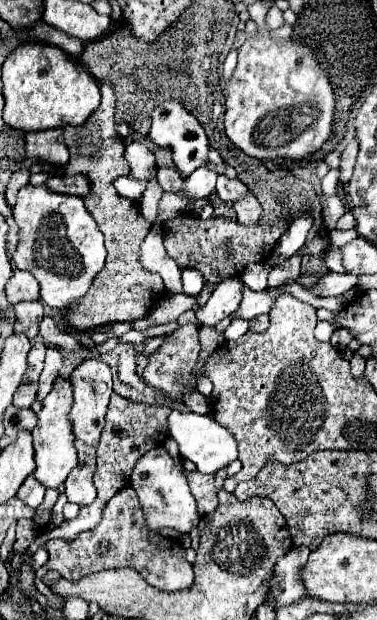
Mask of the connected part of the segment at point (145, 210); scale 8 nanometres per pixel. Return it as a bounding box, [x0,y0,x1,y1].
[140,179,164,223]

